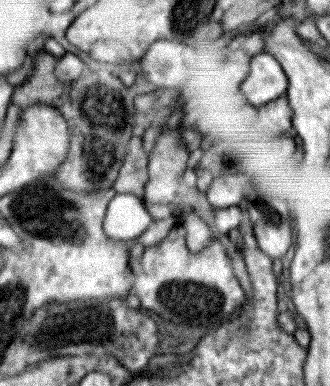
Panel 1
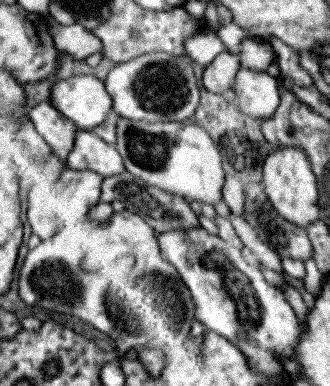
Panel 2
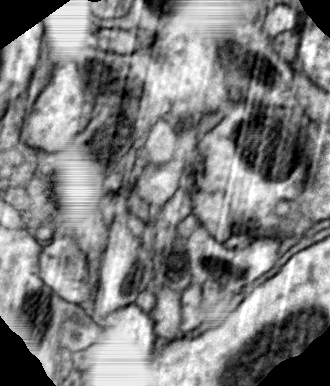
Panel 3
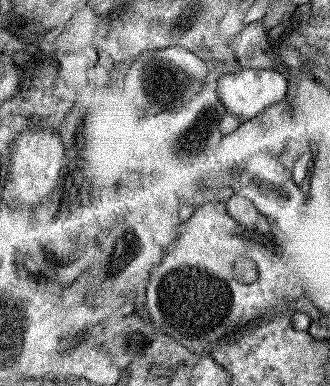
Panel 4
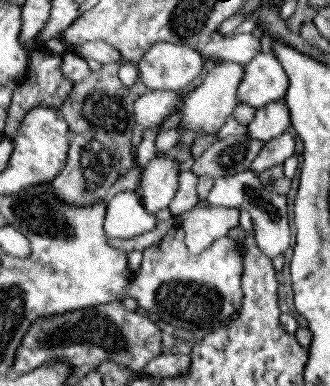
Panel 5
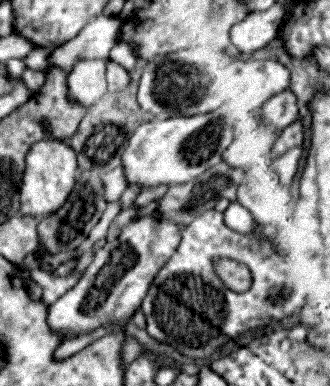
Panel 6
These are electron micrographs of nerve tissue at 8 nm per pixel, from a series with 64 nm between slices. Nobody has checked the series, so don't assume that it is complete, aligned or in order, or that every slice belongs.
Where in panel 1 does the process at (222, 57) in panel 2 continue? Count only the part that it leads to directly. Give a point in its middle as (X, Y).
(68, 69)

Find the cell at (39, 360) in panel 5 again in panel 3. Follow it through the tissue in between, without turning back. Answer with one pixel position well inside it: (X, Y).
(252, 64)

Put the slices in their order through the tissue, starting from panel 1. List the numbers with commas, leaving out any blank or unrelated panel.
1, 5, 3, 4, 6, 2

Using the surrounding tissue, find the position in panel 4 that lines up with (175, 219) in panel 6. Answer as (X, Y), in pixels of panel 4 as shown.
(179, 208)

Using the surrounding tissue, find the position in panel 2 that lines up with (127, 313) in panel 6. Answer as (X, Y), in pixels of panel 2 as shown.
(213, 314)

